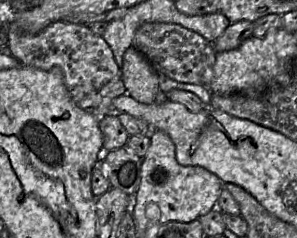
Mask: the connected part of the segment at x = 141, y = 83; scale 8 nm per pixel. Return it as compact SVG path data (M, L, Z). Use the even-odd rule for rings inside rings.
M130 47L123 55L121 80L127 93L136 101L152 104L160 91L160 75L149 61L134 47Z

